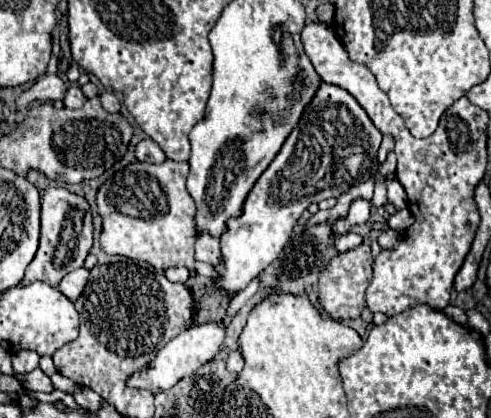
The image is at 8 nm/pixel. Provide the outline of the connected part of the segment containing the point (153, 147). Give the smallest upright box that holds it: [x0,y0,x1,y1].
[135,139,165,163]

